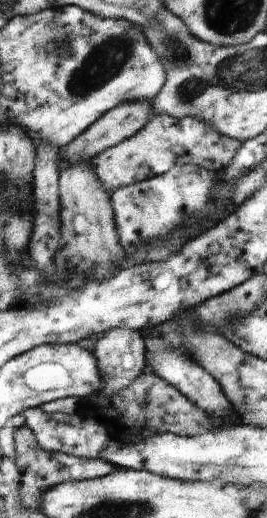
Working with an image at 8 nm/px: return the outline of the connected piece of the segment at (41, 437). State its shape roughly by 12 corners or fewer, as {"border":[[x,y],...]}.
{"border":[[24,412],[38,446],[100,459],[111,431],[80,414]]}

